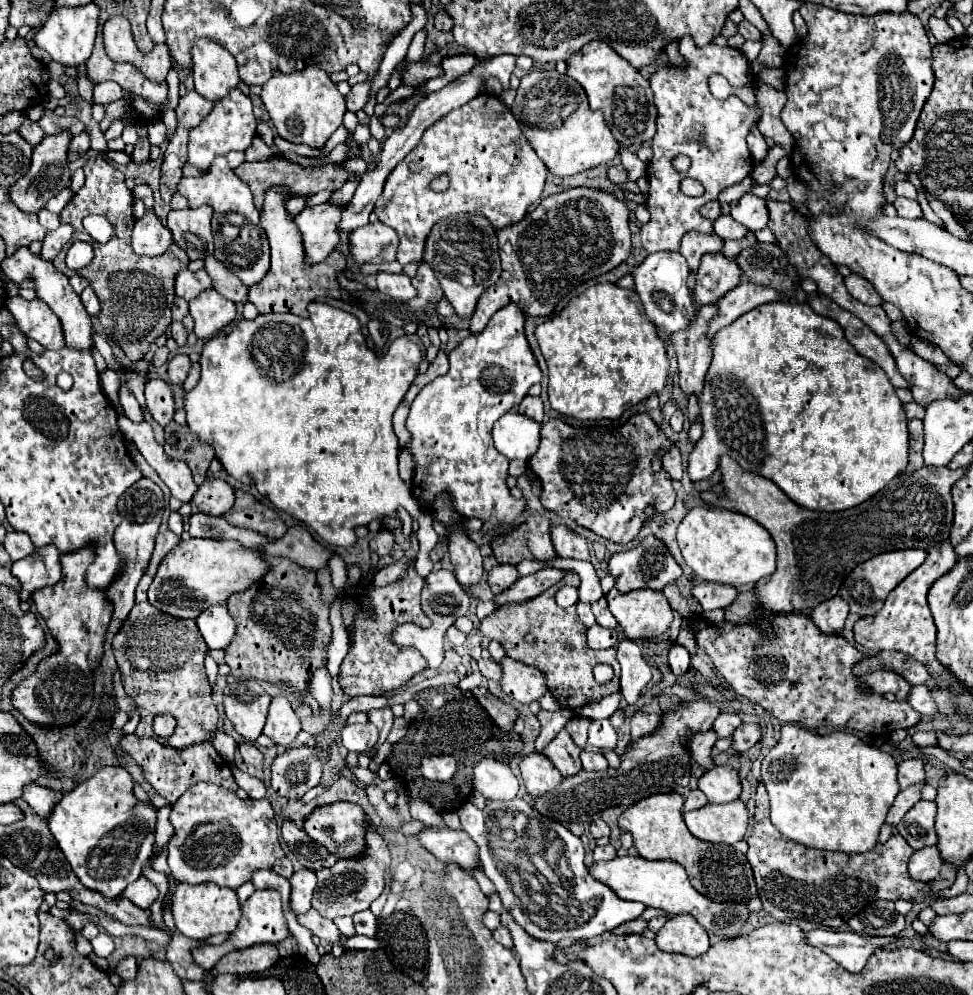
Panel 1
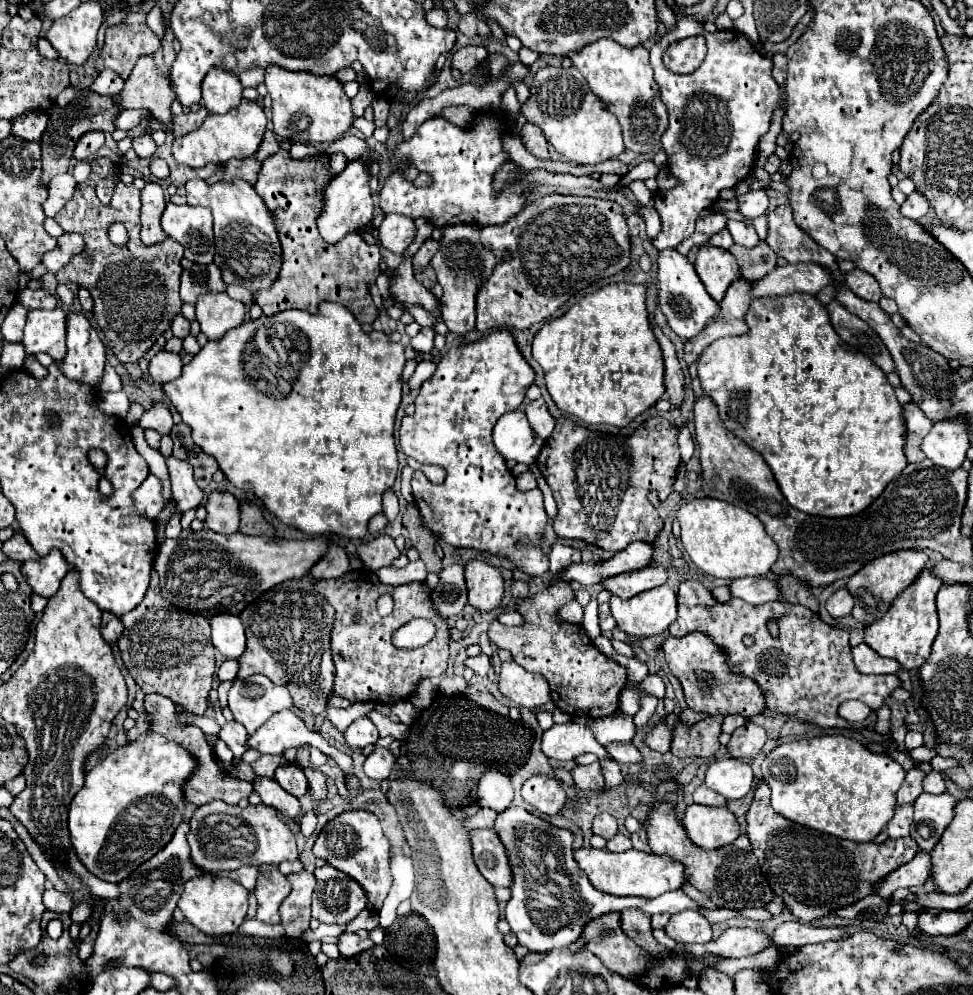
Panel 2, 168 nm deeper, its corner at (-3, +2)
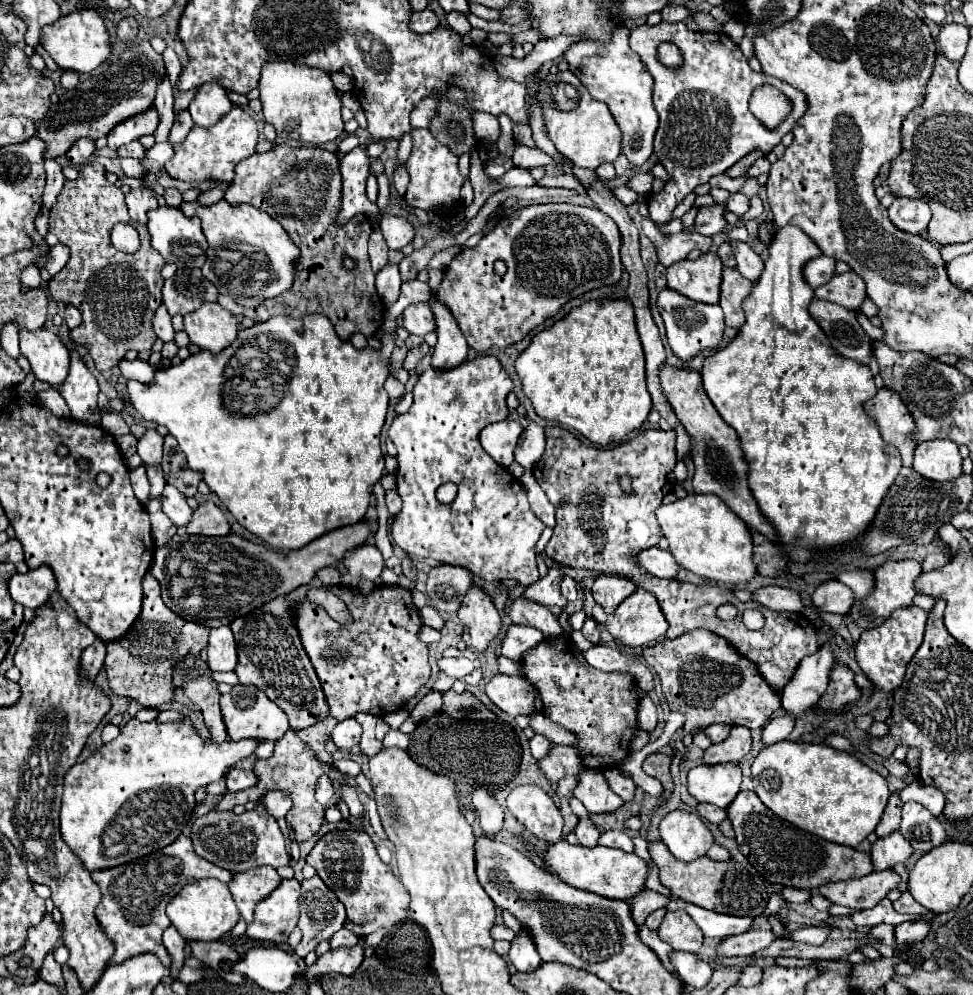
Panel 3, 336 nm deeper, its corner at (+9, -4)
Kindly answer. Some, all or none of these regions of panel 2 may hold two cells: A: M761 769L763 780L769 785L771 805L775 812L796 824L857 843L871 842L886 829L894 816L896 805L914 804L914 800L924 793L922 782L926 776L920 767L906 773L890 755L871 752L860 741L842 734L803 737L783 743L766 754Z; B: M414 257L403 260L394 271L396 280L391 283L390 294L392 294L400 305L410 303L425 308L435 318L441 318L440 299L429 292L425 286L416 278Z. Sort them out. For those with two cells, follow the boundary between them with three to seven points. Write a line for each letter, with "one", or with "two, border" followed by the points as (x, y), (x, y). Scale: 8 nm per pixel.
A: two, border (906, 773), (895, 792), (896, 804)
B: one

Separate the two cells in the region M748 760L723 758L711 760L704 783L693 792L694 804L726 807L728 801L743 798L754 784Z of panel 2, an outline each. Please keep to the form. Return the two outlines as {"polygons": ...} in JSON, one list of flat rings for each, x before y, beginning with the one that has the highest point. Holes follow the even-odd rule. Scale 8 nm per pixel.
{"polygons":[[[723,758,711,760,705,773,705,786,718,792,728,801,743,798,754,784,754,775,748,760]],[[705,783,698,786,698,788,693,792,694,804,700,804,703,806,712,806,712,807,726,807,728,800,714,792,708,786,705,786]]]}

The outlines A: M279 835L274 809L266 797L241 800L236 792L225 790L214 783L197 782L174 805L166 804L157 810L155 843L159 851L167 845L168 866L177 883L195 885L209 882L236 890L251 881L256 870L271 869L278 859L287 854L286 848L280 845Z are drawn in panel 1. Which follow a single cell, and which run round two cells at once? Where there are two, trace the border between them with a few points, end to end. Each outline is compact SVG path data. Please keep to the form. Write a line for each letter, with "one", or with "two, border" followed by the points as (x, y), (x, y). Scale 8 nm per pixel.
A: two, border (172, 805), (168, 817), (172, 832), (167, 844)

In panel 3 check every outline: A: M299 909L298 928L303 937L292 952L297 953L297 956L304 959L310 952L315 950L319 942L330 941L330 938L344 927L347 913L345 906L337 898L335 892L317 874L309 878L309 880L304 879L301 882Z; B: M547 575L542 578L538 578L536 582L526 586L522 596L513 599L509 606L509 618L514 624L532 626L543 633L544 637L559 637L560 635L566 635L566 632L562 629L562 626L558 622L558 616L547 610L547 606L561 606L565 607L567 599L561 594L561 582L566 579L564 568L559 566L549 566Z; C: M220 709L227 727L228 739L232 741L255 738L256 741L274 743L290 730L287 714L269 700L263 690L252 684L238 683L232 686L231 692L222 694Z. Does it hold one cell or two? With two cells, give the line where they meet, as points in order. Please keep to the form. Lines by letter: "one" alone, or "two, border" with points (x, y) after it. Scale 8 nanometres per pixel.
A: one
B: two, border (522, 595), (534, 600), (546, 606)
C: one

